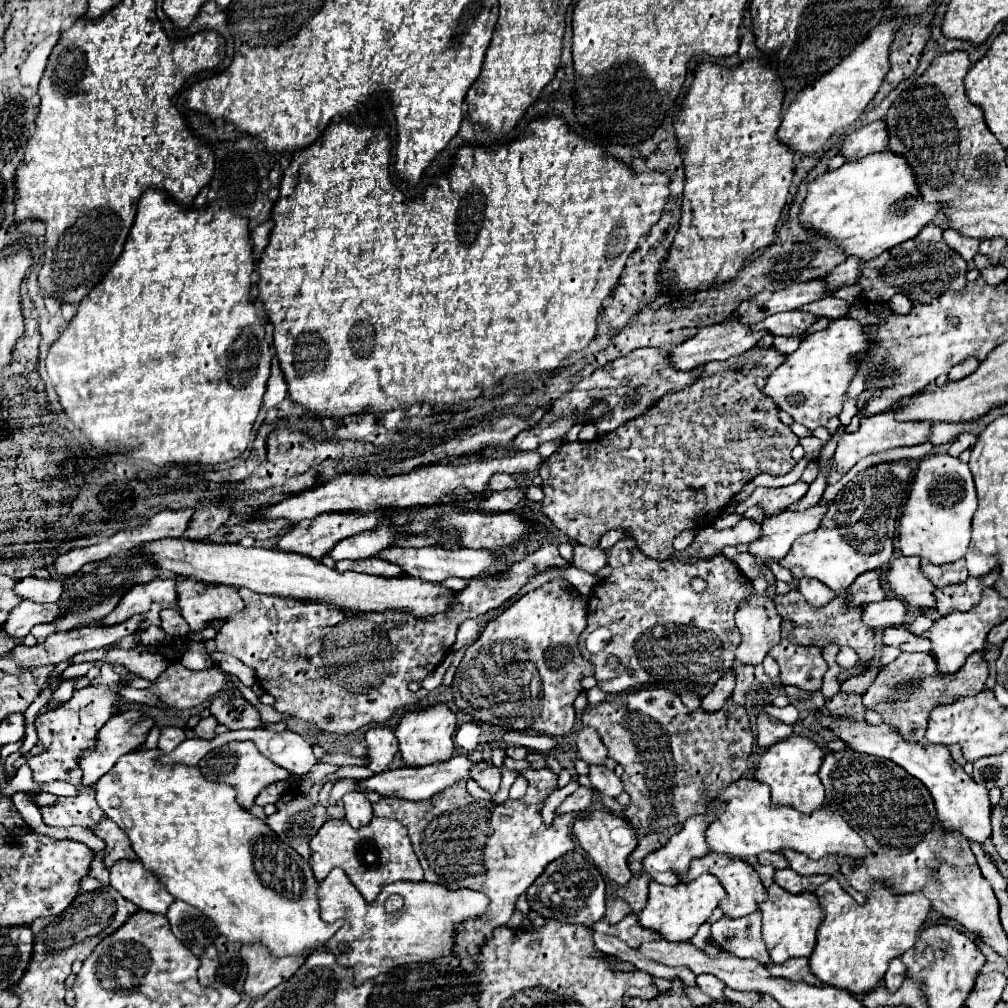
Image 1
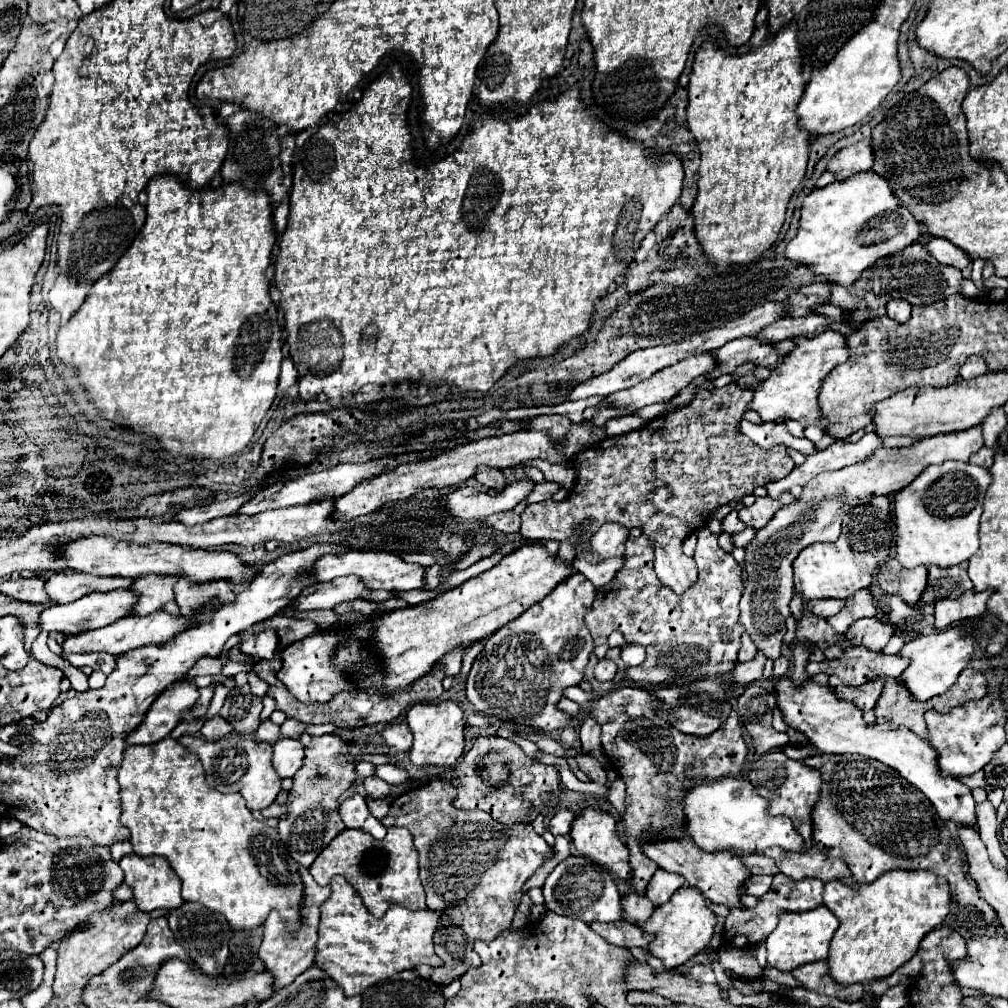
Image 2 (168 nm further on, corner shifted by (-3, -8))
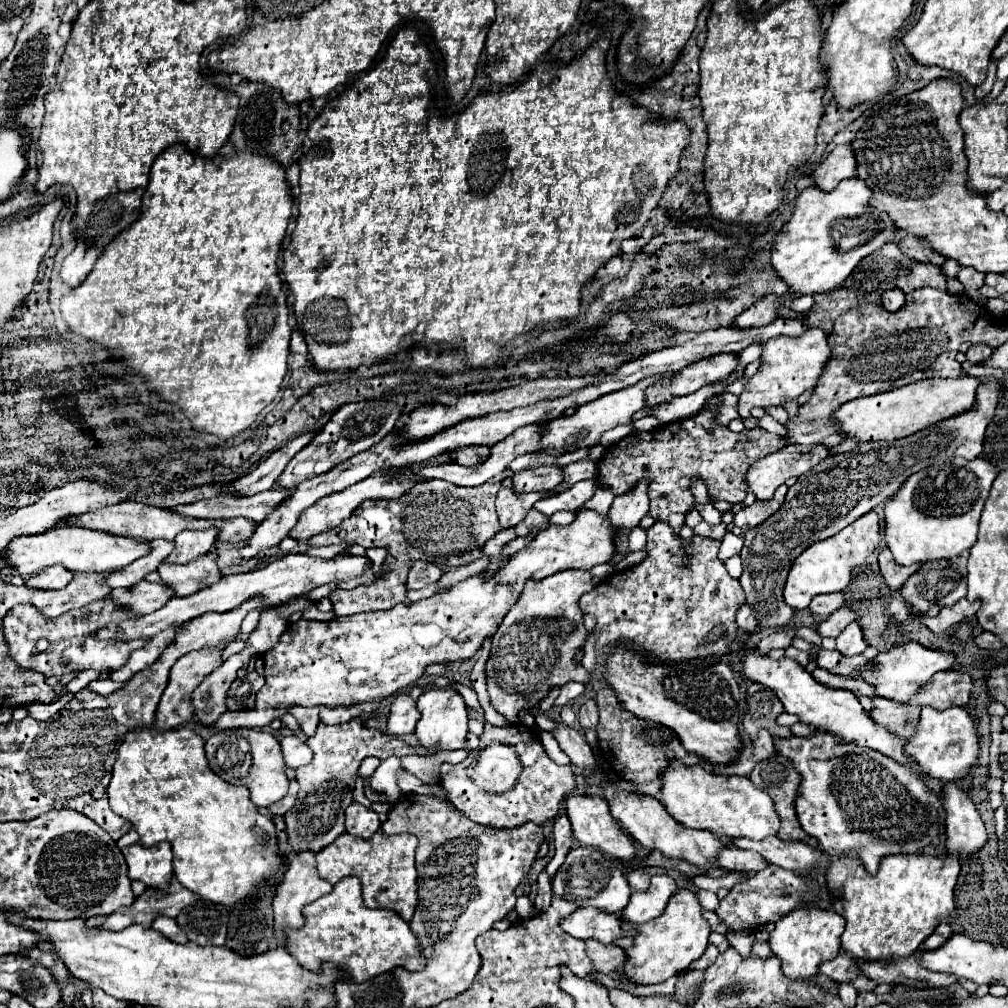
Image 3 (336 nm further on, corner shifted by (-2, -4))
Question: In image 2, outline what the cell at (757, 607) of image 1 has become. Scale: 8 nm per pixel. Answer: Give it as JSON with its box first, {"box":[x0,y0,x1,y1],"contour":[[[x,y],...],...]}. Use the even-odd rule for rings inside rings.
{"box":[739,427,983,659],"contour":[[[973,427],[959,433],[943,433],[935,437],[925,437],[913,447],[901,447],[901,449],[879,449],[867,463],[839,469],[833,473],[821,473],[811,483],[803,487],[801,497],[797,503],[787,505],[777,511],[777,515],[757,531],[755,539],[745,547],[745,567],[749,573],[749,581],[745,583],[745,591],[741,597],[741,615],[739,623],[745,627],[747,635],[753,639],[757,649],[767,655],[769,659],[781,657],[783,647],[783,635],[785,635],[785,619],[789,617],[789,601],[793,597],[793,551],[799,553],[811,543],[817,541],[835,541],[841,533],[841,521],[843,515],[855,507],[869,501],[873,493],[889,495],[899,491],[901,487],[907,487],[927,465],[943,463],[947,459],[955,461],[967,461],[975,451],[983,447],[981,429]]]}

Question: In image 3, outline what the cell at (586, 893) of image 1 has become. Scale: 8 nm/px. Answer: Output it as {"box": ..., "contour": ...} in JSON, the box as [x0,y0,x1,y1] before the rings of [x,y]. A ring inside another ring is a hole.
{"box":[552,847,632,913],"contour":[[[578,847],[566,855],[566,861],[558,869],[552,881],[554,895],[562,895],[564,899],[574,899],[576,907],[596,907],[606,913],[620,913],[626,907],[626,899],[630,899],[632,889],[620,871],[618,863],[598,849]]]}

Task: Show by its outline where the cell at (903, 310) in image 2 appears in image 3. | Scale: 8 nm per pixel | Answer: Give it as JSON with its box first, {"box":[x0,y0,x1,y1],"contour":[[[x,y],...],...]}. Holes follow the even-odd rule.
{"box":[882,289,904,311],"contour":[[[890,289],[890,291],[884,291],[882,293],[882,305],[888,309],[888,311],[898,311],[904,303],[904,293],[902,289]]]}

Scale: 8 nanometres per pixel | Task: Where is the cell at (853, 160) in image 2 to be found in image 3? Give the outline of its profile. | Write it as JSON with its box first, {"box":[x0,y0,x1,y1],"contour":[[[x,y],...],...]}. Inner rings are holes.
{"box":[810,145,854,191],"contour":[[[838,145],[834,151],[820,163],[818,169],[810,173],[814,185],[822,191],[832,191],[840,181],[854,177],[854,153],[850,145]]]}

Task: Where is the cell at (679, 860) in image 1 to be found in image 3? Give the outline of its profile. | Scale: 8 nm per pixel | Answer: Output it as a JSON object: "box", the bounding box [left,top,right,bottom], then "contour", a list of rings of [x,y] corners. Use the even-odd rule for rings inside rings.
{"box":[620,874,676,923],"contour":[[[666,874],[654,875],[652,883],[646,891],[634,891],[630,897],[630,903],[620,913],[622,921],[630,923],[646,923],[666,909],[668,899],[674,895],[676,883],[672,877]]]}

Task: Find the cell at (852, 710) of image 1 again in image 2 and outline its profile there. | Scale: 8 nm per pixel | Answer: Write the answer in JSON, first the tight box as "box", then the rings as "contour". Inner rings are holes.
{"box":[831,679,883,711],"contour":[[[877,679],[877,681],[869,681],[865,685],[859,685],[859,687],[845,687],[845,685],[839,685],[839,687],[831,687],[833,691],[837,691],[837,695],[849,703],[853,703],[855,707],[859,707],[861,711],[871,711],[873,705],[877,703],[879,695],[881,695],[881,689],[883,689],[883,681]]]}

